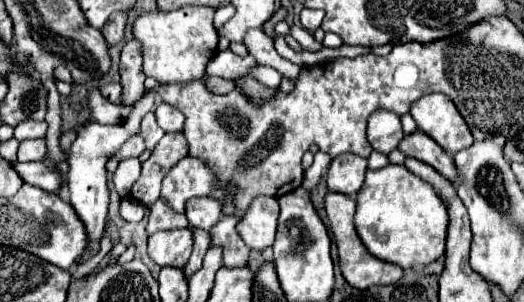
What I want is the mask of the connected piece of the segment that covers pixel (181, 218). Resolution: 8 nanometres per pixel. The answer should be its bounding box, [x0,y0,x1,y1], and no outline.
[146,197,188,235]

